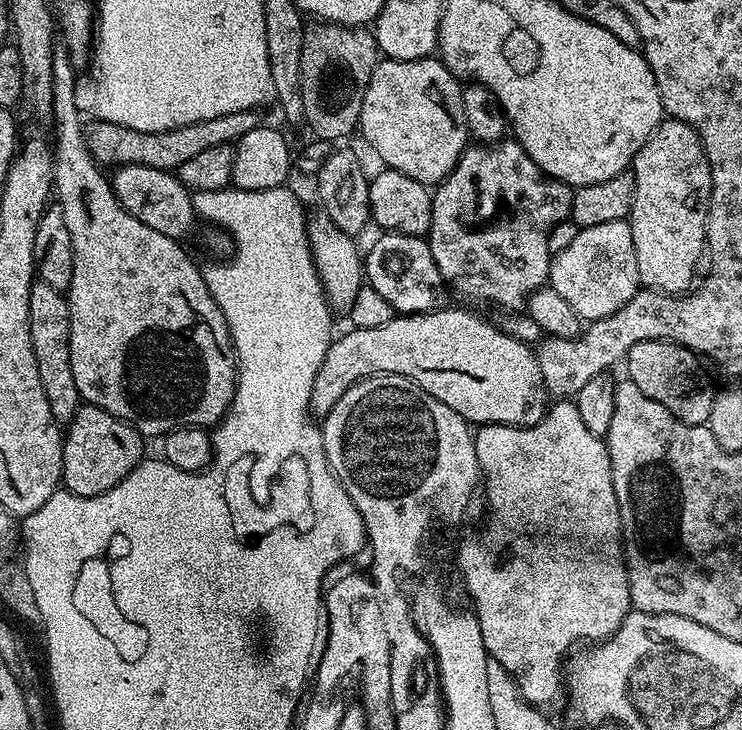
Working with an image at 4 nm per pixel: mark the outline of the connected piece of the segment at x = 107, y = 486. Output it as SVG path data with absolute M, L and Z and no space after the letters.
M87 402L81 403L71 420L67 421L62 439L62 484L76 496L101 496L103 492L109 492L127 478L146 456L145 437L124 420Z

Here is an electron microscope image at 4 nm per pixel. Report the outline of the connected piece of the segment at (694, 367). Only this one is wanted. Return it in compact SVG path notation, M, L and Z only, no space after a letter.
M647 340L638 342L638 346L630 346L626 357L627 364L627 379L632 380L634 386L638 386L638 390L642 390L642 394L646 394L646 398L650 398L654 402L662 402L662 406L666 406L666 410L670 410L670 414L674 414L674 418L678 418L682 422L707 424L710 418L710 406L714 406L716 388L714 383L712 384L711 374L704 369L705 361L695 352L680 344L669 344L667 340Z

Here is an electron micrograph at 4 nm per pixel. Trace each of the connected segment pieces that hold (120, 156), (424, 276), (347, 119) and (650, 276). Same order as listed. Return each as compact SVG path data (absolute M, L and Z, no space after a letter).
M240 110L234 114L222 114L222 118L190 122L186 126L165 132L138 132L97 119L96 124L88 124L84 128L84 142L93 160L101 166L145 164L163 172L175 173L182 166L182 162L190 162L190 158L214 146L235 145L242 138L242 134L250 134L250 130L257 128L256 115L253 110Z
M384 232L372 244L372 249L366 252L362 263L367 287L374 289L396 314L411 314L414 312L434 312L445 303L446 285L438 266L434 262L434 254L430 254L430 246L423 236L407 236L401 232Z
M312 22L304 29L304 37L302 38L302 62L300 63L300 93L302 94L302 106L304 107L304 119L307 127L312 127L312 136L318 140L327 140L335 142L343 136L348 136L351 132L357 131L360 122L360 111L362 110L362 102L366 94L366 86L370 82L373 70L376 69L378 63L378 49L376 47L376 37L367 27L345 28L343 24L330 24L327 22Z
M661 120L638 150L630 171L636 183L630 223L640 283L666 296L687 294L693 291L696 267L706 256L706 222L712 193L712 171L700 135L681 120Z

